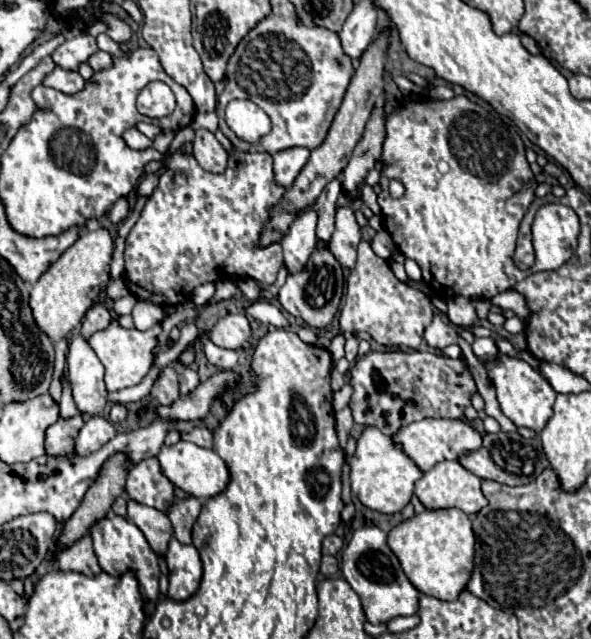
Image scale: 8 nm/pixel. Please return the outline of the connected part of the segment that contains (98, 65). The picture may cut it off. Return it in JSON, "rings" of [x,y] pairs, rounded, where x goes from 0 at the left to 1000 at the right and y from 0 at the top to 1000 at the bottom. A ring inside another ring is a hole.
{"rings":[[[166,80],[162,86],[152,89],[149,102],[152,102],[159,111],[176,111],[176,108],[190,105],[190,89],[186,89],[183,83],[176,83],[176,80]]]}

